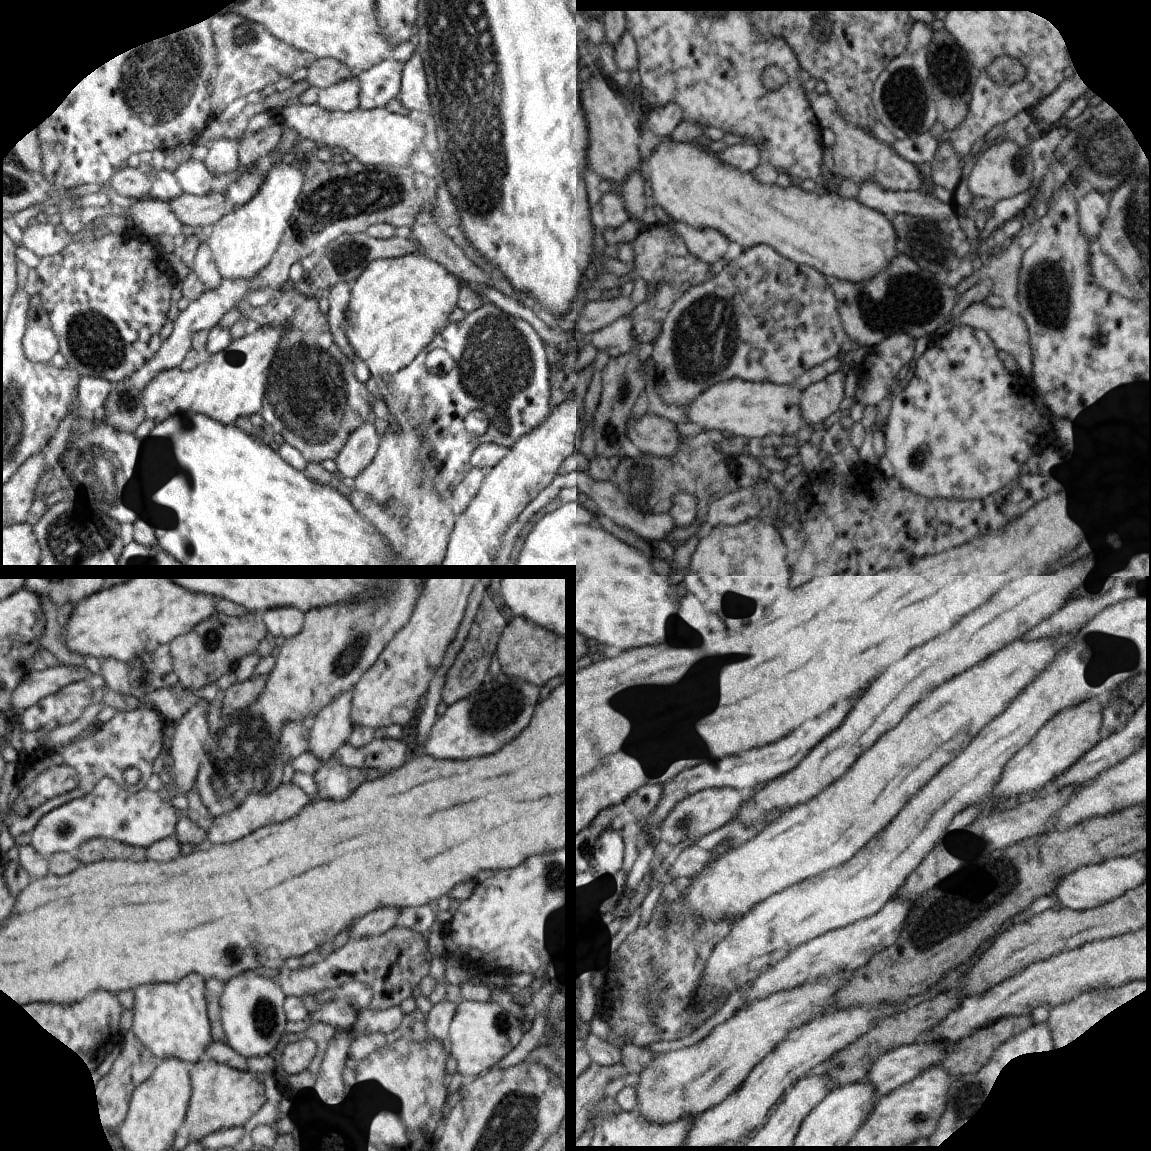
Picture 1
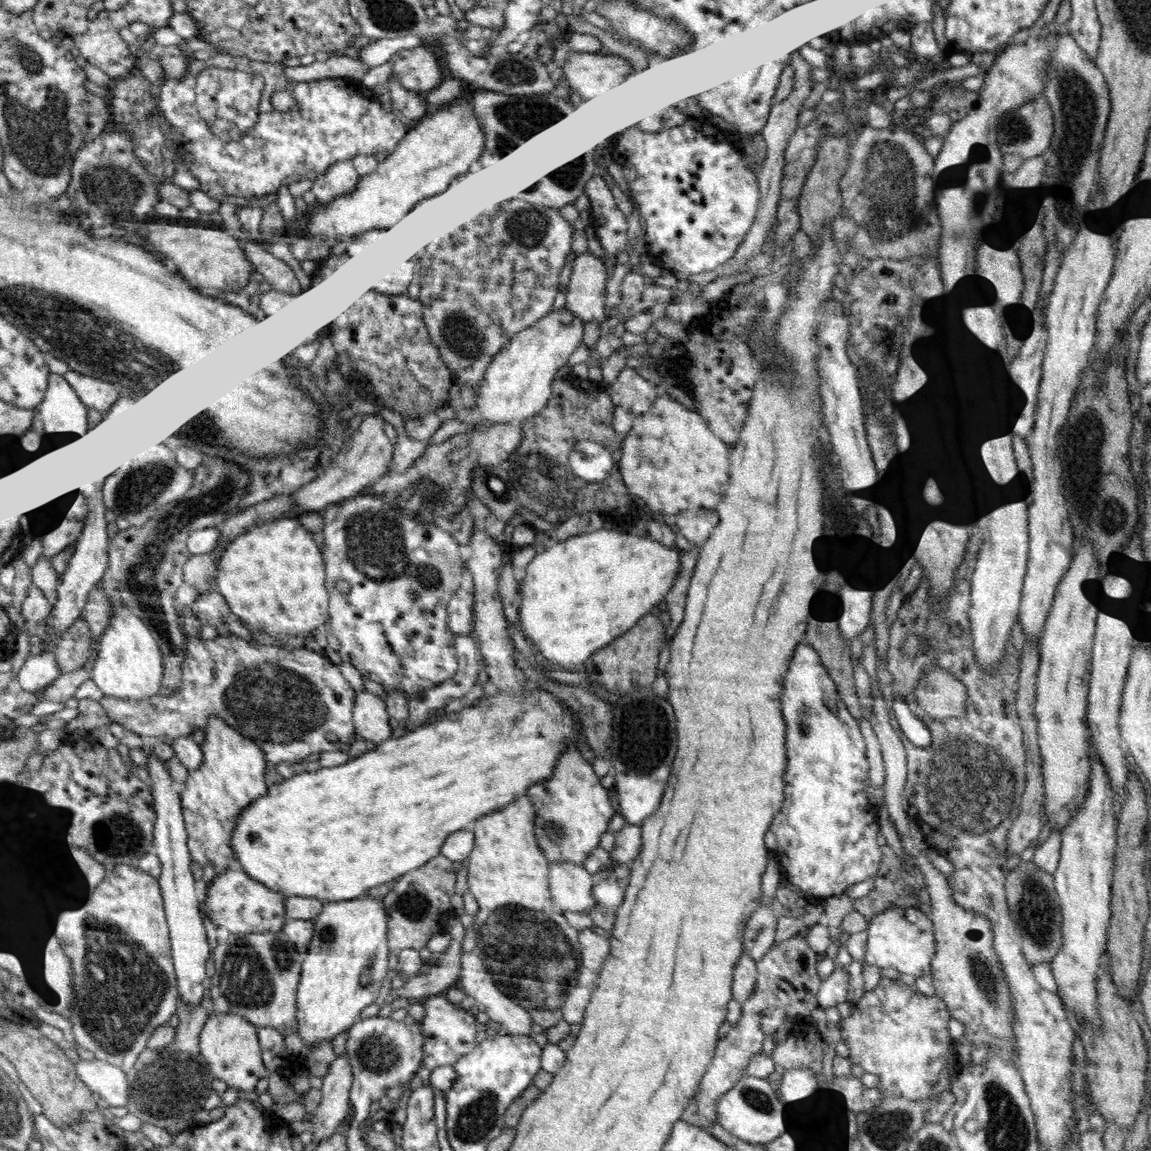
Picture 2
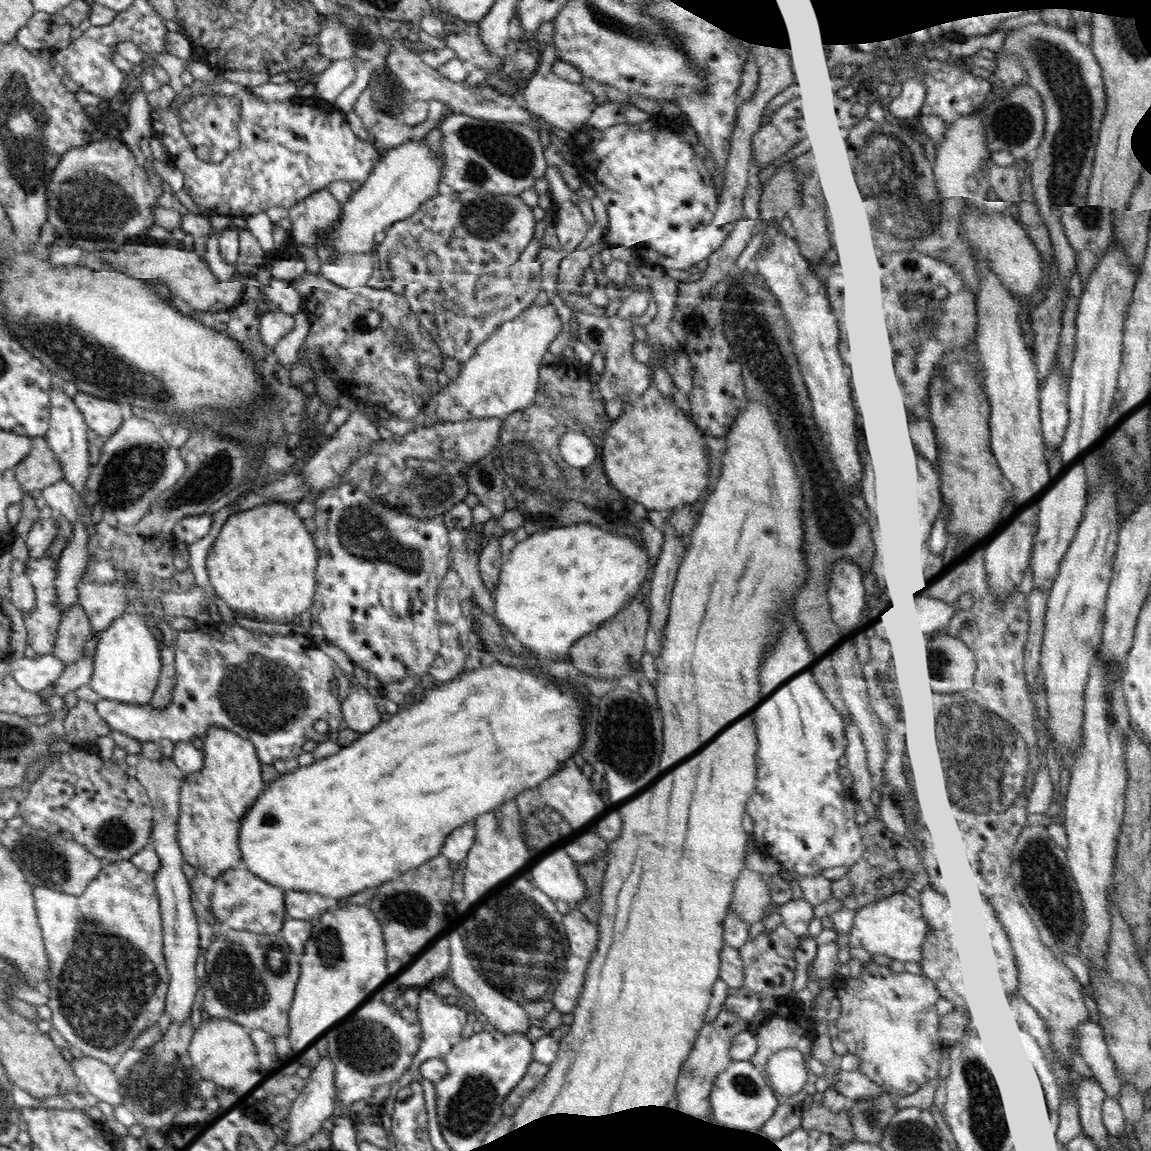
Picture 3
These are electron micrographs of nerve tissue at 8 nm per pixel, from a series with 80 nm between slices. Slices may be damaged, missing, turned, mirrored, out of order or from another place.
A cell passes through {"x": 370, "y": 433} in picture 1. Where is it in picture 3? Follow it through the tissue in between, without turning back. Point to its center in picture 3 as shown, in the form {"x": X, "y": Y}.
{"x": 360, "y": 710}

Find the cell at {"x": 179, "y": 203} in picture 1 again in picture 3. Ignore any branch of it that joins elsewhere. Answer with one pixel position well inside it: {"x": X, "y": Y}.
{"x": 75, "y": 631}

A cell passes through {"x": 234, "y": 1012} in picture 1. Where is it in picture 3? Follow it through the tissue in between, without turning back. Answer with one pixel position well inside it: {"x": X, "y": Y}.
{"x": 740, "y": 1100}

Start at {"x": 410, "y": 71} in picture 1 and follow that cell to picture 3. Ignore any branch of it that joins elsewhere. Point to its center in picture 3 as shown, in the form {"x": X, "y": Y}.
{"x": 104, "y": 418}

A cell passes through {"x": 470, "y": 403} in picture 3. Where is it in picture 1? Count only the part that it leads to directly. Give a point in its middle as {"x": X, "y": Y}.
{"x": 753, "y": 409}

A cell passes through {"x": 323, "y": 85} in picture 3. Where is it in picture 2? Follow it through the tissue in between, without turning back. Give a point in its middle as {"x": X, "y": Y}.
{"x": 379, "y": 54}

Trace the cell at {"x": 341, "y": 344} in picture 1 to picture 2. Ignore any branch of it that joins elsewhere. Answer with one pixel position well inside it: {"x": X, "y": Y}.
{"x": 210, "y": 609}

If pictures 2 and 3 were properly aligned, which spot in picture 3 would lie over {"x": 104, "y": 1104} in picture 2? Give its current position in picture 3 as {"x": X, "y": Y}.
{"x": 90, "y": 1096}

